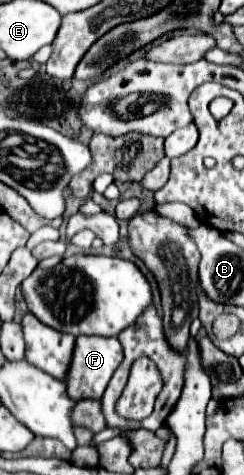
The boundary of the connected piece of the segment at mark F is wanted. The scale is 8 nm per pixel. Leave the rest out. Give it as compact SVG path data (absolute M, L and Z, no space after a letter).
M77 337L75 339L75 349L73 349L73 357L71 357L71 371L67 371L67 393L73 401L81 401L81 399L99 399L111 379L111 375L115 373L115 369L119 367L119 363L123 361L123 347L115 337Z

